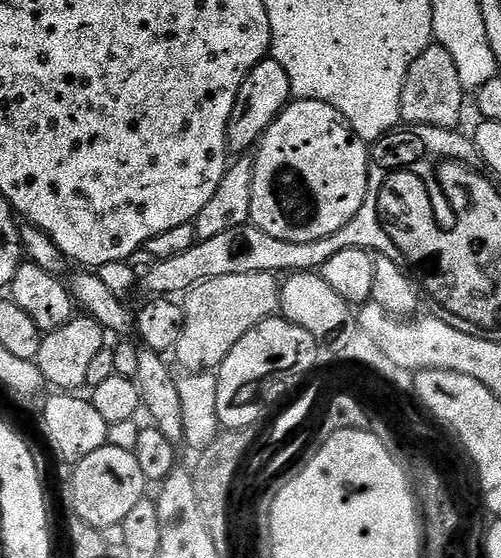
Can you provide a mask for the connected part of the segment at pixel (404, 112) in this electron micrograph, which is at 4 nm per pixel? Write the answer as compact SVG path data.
M430 44L406 71L406 83L402 83L400 120L409 125L429 125L439 129L456 129L464 113L466 91L458 79L458 67L446 47Z

